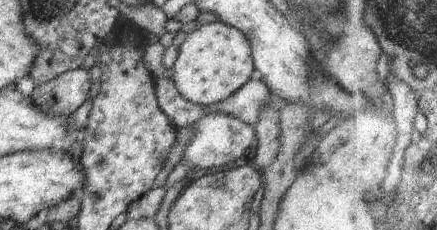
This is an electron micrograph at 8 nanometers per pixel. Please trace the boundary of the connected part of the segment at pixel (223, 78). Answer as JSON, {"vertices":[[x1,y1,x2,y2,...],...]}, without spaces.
{"vertices":[[222,21,204,23,189,33,185,42,179,46,178,57,172,68,178,92,186,100,204,106,232,96,251,80,250,74,254,69,248,39,236,27]]}

